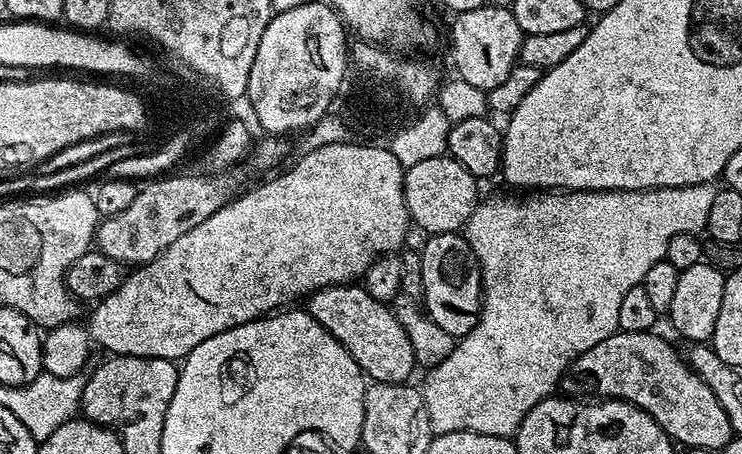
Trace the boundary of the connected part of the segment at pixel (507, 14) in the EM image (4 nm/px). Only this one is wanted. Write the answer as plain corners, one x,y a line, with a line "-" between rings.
487,3
478,10
455,13
453,20
456,20
452,24
452,64
456,67
455,75
470,82
470,86
478,86
486,94
491,88
502,83
506,74
510,74
510,70
516,67
520,59
520,43
525,38
524,31
514,19
511,8
495,8

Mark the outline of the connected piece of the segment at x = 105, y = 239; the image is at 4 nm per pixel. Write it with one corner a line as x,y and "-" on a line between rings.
233,166
209,171
209,176
164,174
159,178
149,179
127,210
101,219
94,237
95,247
122,266
149,264
154,258
158,258
158,254
162,254
162,250
166,250
166,246
170,246
170,242
178,242
182,234
206,222
210,214
222,210
222,206
240,195
245,187
240,170

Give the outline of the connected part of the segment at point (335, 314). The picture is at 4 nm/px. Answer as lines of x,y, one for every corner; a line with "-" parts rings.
359,283
320,288
307,297
306,303
306,311
322,326
326,326
326,330
330,330
330,334
334,334
334,338
346,346
346,350
350,350
350,358
358,362
369,381
402,384
409,379
412,368
417,367
414,349
395,311
385,301
370,298

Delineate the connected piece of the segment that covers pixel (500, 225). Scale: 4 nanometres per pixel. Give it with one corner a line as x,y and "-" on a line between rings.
715,183
695,184
694,186
674,186
673,188
651,188
650,190
610,190
609,192
566,192
563,190
532,190
527,194
512,194
516,196
492,196
489,200
481,199
477,203
474,214
470,214
470,218
464,223
462,235
466,238
466,242
470,246
470,250
474,250
476,261
480,267
480,277
484,283
484,306
480,309
480,317
474,326
474,330
470,330
470,334
459,337
455,341
450,356
446,358
440,365
427,369
424,384
422,383
422,391
424,401
426,402
426,414
430,418
430,426
435,435
450,434
451,432
473,432
474,434
494,434
495,436
511,437
520,429
520,423
526,414
530,414
530,410
534,410
534,406
538,406
538,402
542,402
547,396
553,395
557,391
560,379
564,377
564,373
571,368
572,363
576,361
582,354
586,354
586,350
591,350
594,346
598,346
598,342
603,342
605,338
610,338
618,331
618,309
622,306
622,298
634,286
643,284
646,274
650,270
650,266
654,266
654,262
665,259
670,246
670,238
674,238
678,234
700,234
707,229
708,219
710,218
710,206
714,203
714,194
718,191

